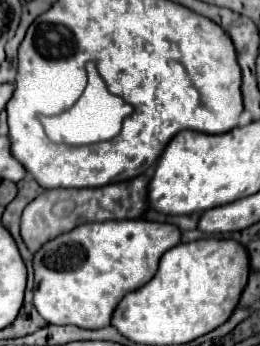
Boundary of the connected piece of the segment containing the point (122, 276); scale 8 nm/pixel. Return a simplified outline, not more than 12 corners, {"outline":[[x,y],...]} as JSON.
{"outline":[[81,224],[35,252],[49,324],[105,328],[179,242],[173,224]]}

